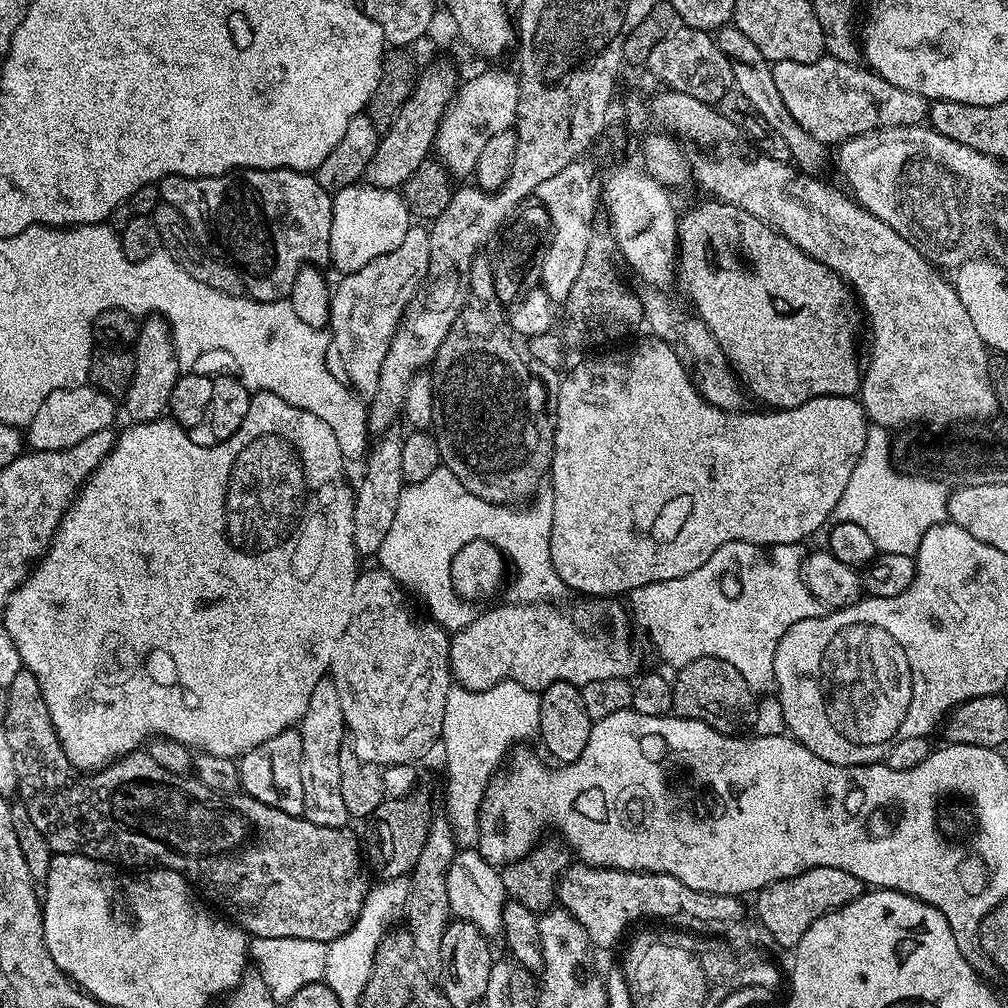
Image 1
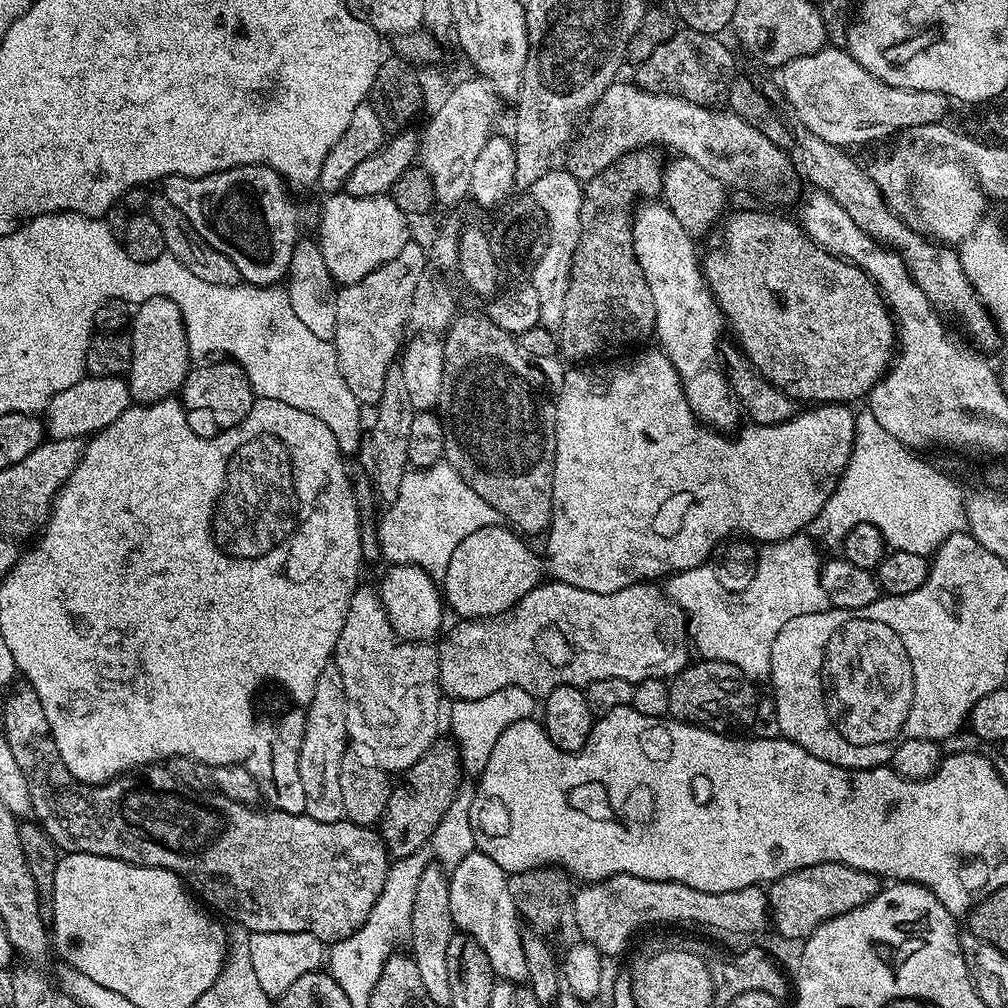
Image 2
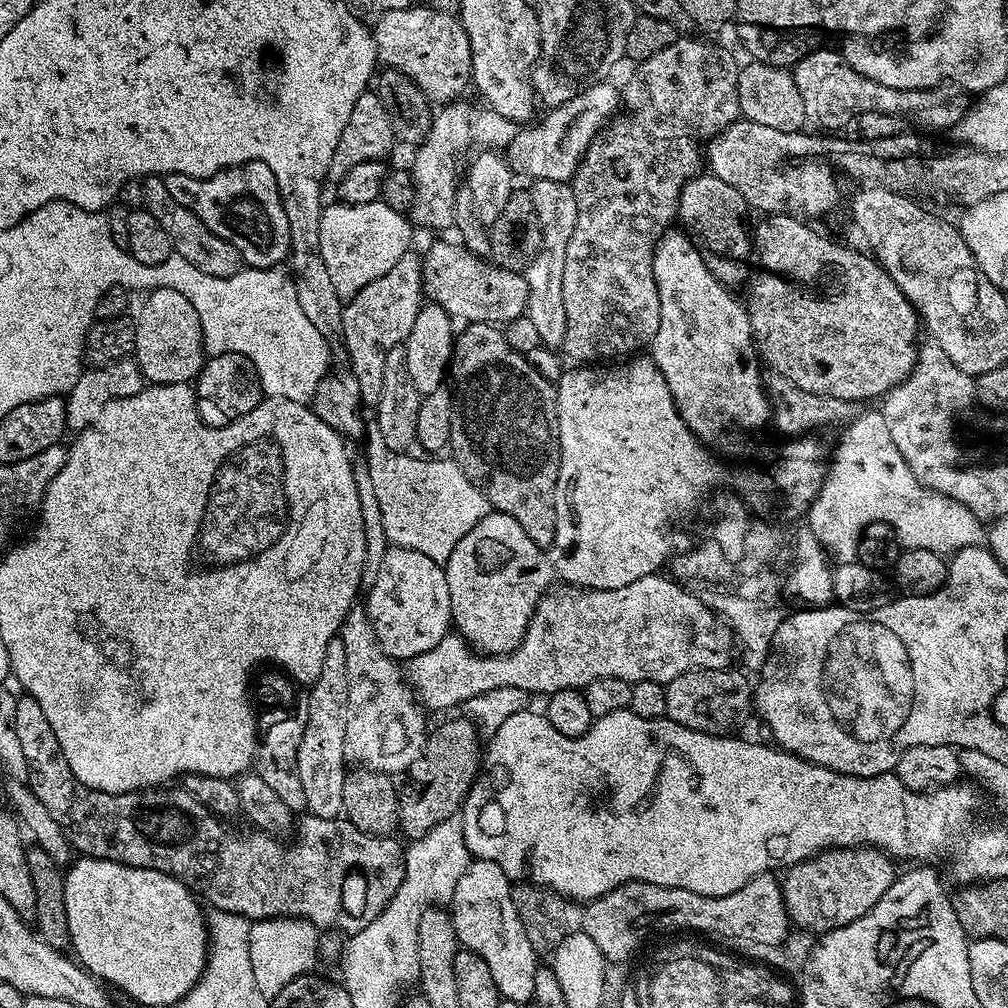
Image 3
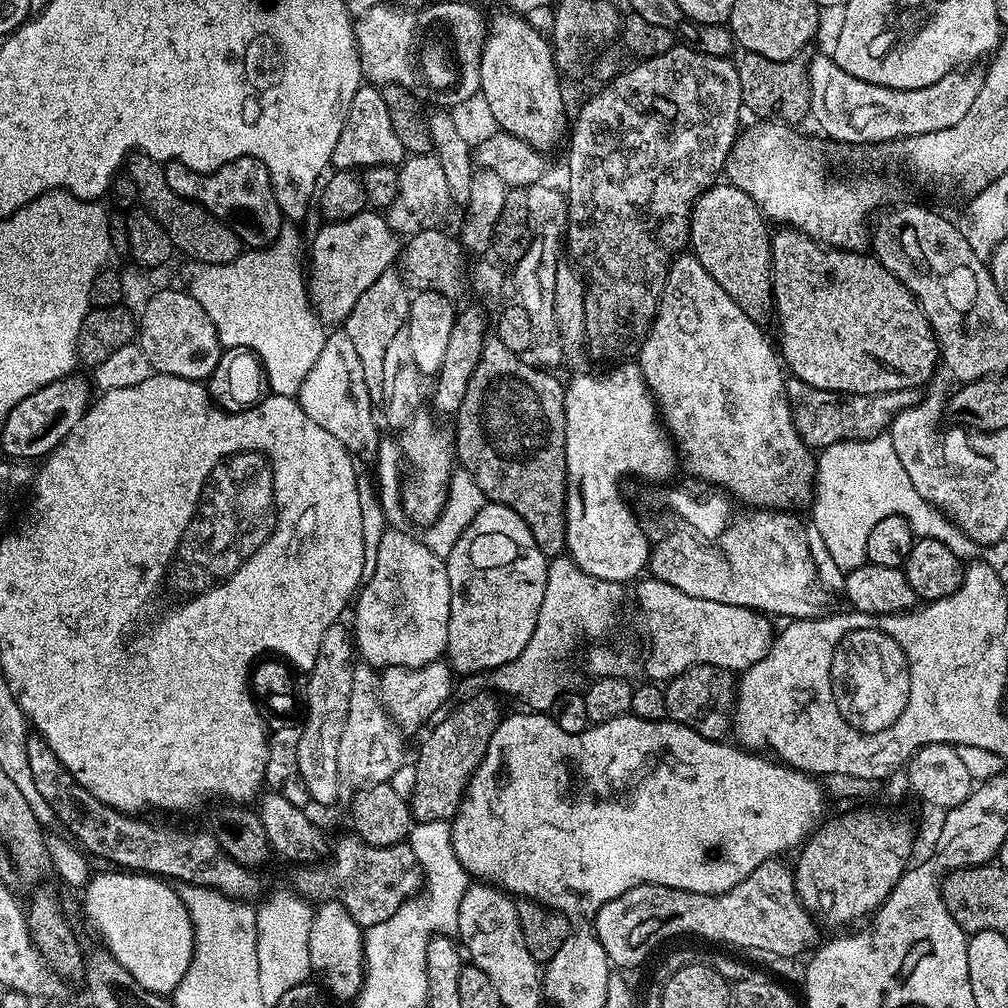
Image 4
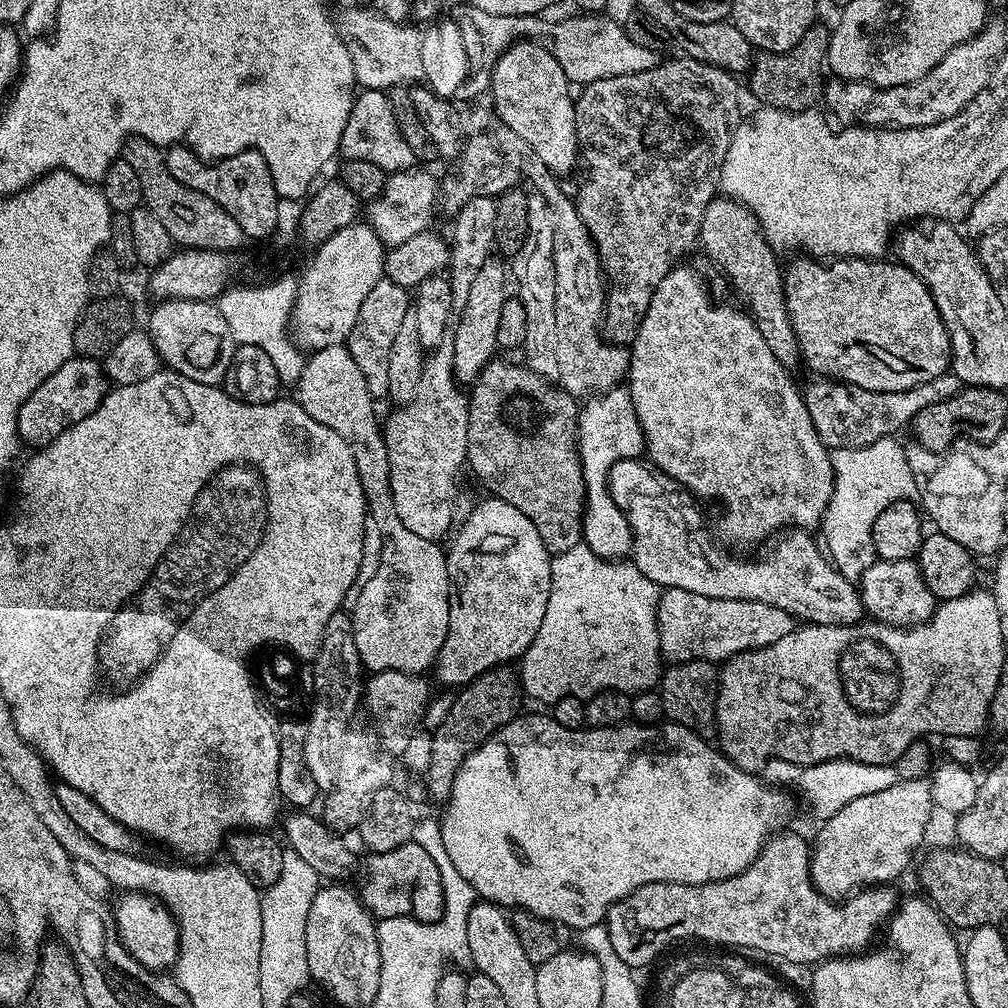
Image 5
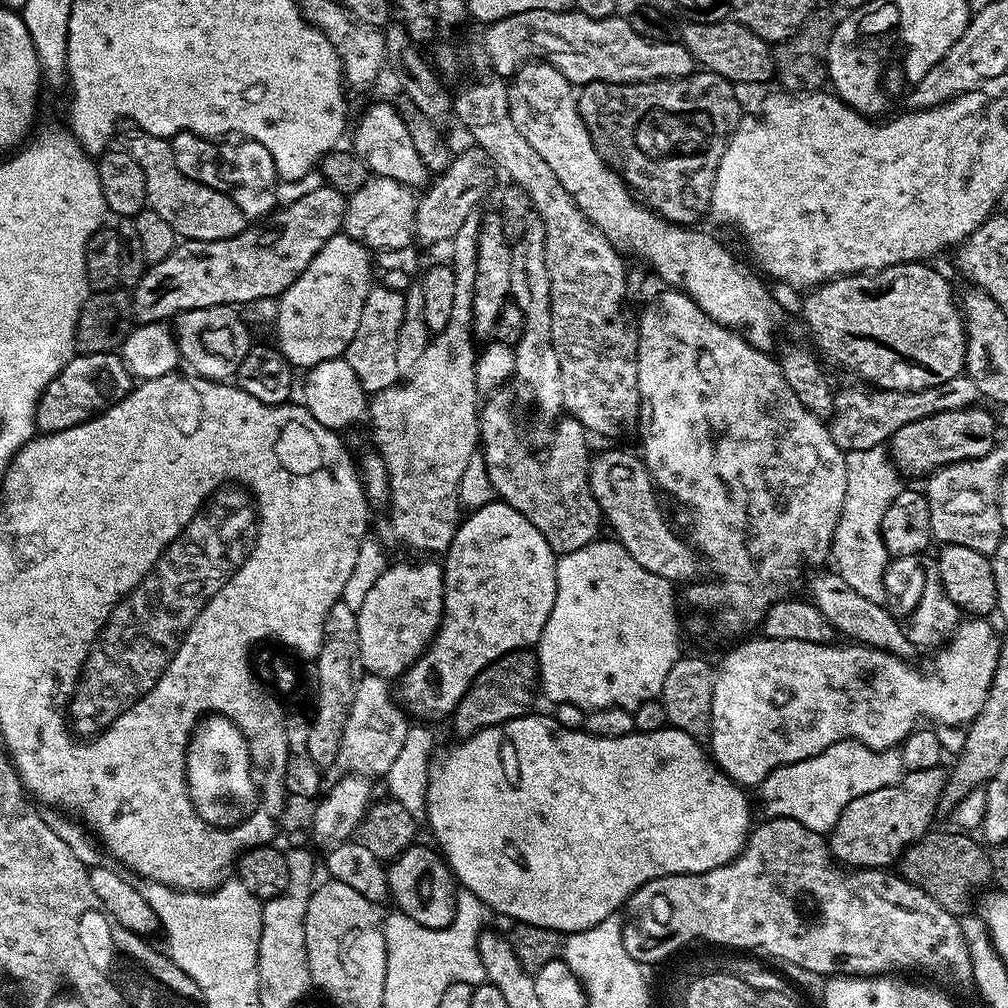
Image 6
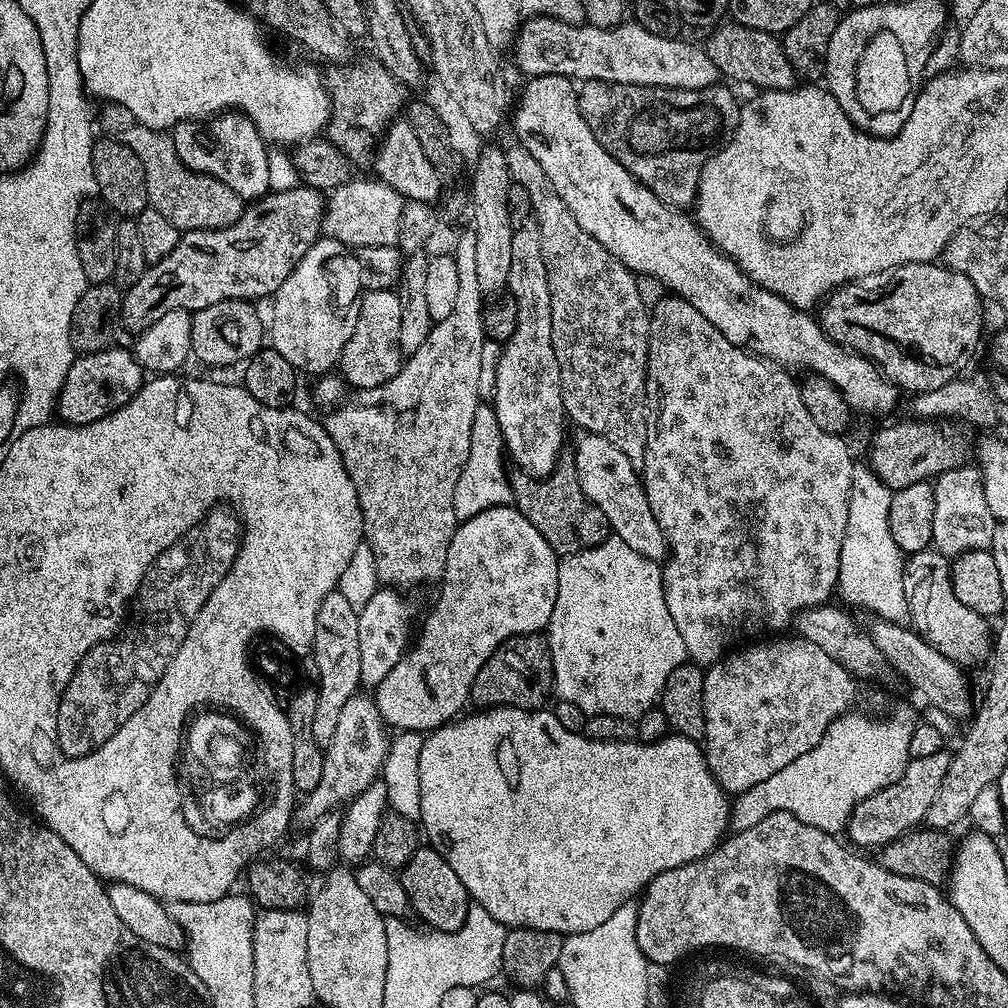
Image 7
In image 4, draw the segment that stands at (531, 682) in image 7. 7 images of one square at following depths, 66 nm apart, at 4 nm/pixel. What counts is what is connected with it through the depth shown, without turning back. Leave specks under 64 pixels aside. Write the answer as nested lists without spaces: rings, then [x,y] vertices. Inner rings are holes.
[[[472,696],[462,701],[449,716],[443,716],[431,725],[432,733],[421,742],[420,757],[416,760],[416,789],[412,796],[410,794],[410,805],[413,821],[422,824],[435,820],[451,821],[460,811],[468,781],[490,746],[490,738],[500,725],[502,711],[494,697]]]

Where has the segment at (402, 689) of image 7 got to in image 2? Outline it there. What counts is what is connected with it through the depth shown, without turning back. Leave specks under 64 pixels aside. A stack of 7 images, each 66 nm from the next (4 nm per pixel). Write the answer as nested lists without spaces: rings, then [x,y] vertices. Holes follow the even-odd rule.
[[[493,526],[474,530],[474,534],[462,538],[462,542],[458,542],[458,550],[454,550],[454,554],[450,558],[450,566],[442,578],[442,595],[447,607],[449,609],[452,607],[457,612],[455,614],[457,617],[482,620],[491,616],[501,616],[504,612],[509,612],[530,590],[534,590],[541,583],[540,575],[545,575],[545,561],[541,557],[539,560],[528,549],[526,541],[519,540],[519,538],[524,538],[517,535],[511,527],[500,527]]]

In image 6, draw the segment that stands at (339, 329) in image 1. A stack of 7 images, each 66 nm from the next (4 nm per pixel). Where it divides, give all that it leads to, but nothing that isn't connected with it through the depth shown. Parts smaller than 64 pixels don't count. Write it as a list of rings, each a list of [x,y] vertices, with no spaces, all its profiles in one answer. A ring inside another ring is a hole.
[[[373,286],[368,289],[368,297],[362,306],[362,318],[358,318],[358,330],[346,353],[346,359],[368,394],[375,394],[401,379],[398,374],[398,364],[394,362],[394,346],[398,330],[402,330],[404,298],[403,291],[383,286]]]

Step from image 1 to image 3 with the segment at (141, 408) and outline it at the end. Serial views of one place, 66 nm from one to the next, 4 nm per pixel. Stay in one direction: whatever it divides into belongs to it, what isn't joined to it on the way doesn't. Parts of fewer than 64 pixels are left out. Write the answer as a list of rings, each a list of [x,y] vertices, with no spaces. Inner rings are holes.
[[[153,288],[148,296],[140,304],[140,313],[134,316],[136,330],[136,347],[134,359],[142,370],[145,381],[148,384],[188,384],[195,381],[200,375],[200,369],[204,367],[206,353],[204,351],[204,335],[202,326],[198,322],[198,310],[178,290],[173,288]]]

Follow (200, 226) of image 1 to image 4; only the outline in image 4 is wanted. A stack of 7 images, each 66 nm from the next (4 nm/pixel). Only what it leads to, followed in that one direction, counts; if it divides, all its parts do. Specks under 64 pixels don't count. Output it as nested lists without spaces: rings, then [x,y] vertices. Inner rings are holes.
[[[253,156],[238,158],[217,172],[191,172],[180,160],[167,161],[163,169],[166,186],[170,186],[174,194],[200,204],[217,220],[231,222],[230,226],[241,245],[252,250],[266,248],[280,237],[282,209],[276,201],[276,190],[270,182],[266,166]]]

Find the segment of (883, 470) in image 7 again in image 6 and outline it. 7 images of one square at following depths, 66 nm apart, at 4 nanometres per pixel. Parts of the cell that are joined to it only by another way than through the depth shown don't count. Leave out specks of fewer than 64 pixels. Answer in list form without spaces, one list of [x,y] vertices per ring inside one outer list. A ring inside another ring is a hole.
[[[983,406],[946,410],[902,426],[886,444],[896,471],[908,476],[927,477],[942,467],[963,460],[982,458],[998,443],[998,420]]]

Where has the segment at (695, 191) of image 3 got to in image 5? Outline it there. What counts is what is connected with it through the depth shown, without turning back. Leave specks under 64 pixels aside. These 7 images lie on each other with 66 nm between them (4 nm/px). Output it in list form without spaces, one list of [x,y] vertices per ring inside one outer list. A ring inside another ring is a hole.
[[[727,198],[712,200],[710,206],[706,206],[706,214],[702,218],[698,244],[701,249],[704,247],[705,254],[720,267],[721,274],[744,295],[744,300],[748,303],[747,311],[758,326],[762,338],[766,338],[766,346],[770,346],[770,354],[774,354],[774,358],[778,358],[778,362],[784,368],[795,370],[796,367],[801,367],[800,347],[796,341],[794,326],[788,317],[788,302],[784,299],[782,264],[780,268],[779,262],[776,261],[778,253],[775,248],[768,245],[768,239],[760,229],[758,218],[754,218],[754,214],[745,204],[739,204],[736,200]]]

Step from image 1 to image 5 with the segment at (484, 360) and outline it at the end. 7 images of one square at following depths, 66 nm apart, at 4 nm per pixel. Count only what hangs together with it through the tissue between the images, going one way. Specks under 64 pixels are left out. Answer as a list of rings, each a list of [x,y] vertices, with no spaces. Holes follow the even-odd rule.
[[[493,358],[480,372],[480,377],[471,385],[468,396],[468,458],[467,467],[472,467],[474,475],[480,479],[480,484],[485,488],[485,493],[491,494],[495,499],[502,502],[510,502],[510,506],[522,510],[530,522],[534,522],[534,530],[538,530],[538,538],[546,546],[550,554],[565,552],[574,545],[581,543],[584,531],[584,475],[580,465],[580,450],[576,435],[576,422],[578,419],[578,404],[567,392],[561,390],[555,383],[549,382],[545,377],[534,374],[523,363],[507,364],[501,358]]]

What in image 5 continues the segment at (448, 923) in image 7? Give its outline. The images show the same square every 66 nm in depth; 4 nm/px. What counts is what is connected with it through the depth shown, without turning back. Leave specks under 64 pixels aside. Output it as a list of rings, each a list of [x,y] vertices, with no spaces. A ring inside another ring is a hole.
[[[409,843],[385,853],[371,853],[368,865],[363,865],[364,885],[358,888],[358,897],[377,921],[399,916],[411,916],[433,924],[444,912],[442,886],[446,879],[442,866],[422,850],[422,846]]]

